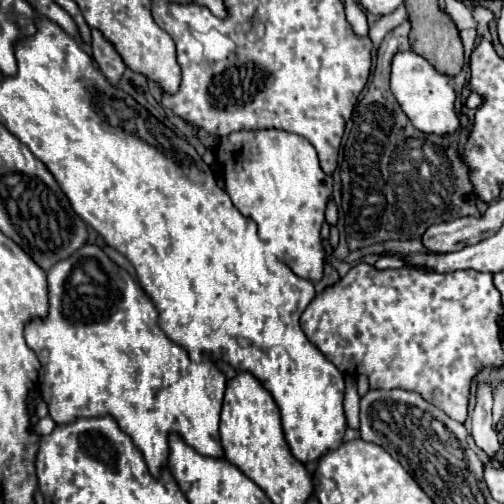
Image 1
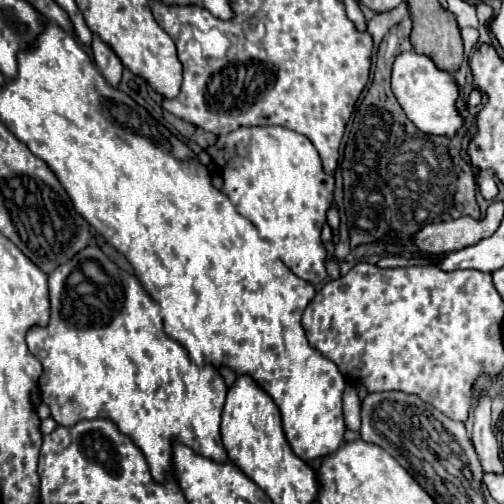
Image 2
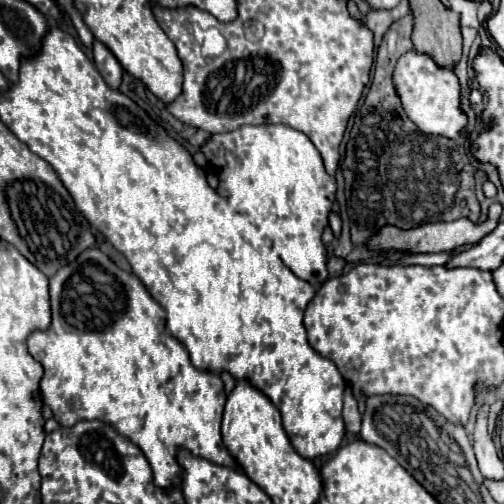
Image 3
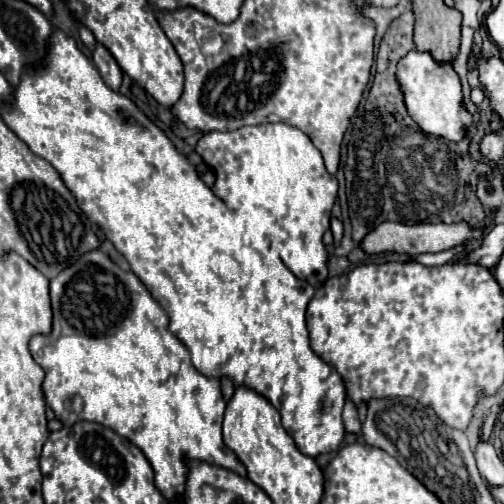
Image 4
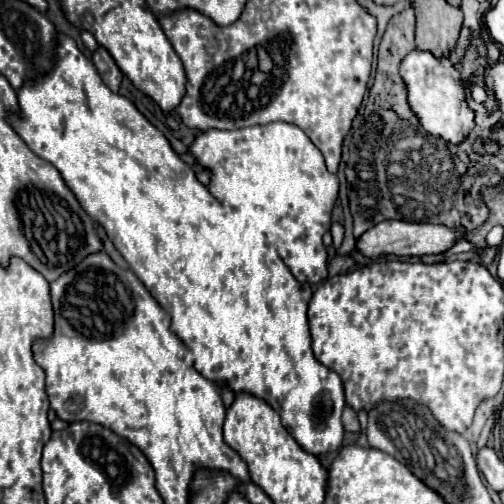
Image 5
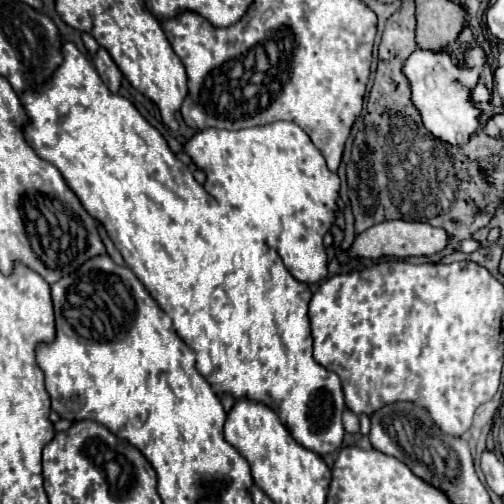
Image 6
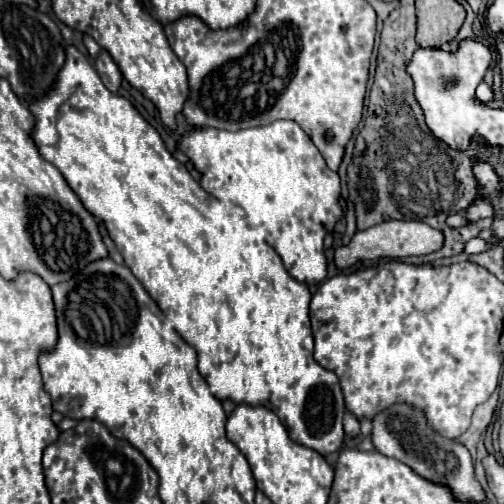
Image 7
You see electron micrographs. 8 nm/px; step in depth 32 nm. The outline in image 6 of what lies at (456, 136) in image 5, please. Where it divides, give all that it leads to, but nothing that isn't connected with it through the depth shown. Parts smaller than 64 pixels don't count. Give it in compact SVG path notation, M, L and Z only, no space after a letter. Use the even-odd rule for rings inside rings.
M474 46L464 54L466 62L454 62L448 52L430 52L430 50L414 50L412 56L404 62L404 76L408 76L410 92L412 92L412 104L416 104L424 128L434 134L436 138L442 138L444 142L452 146L462 146L468 142L474 128L478 128L478 110L470 104L472 88L478 84L480 72L486 62L486 54L482 48Z

